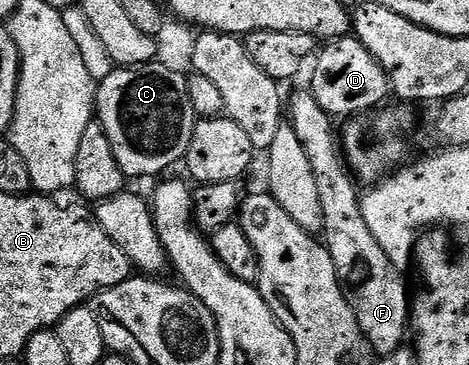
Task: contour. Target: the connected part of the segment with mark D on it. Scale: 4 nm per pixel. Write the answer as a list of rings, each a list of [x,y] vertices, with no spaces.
[[[349,36],[329,41],[325,46],[328,47],[325,50],[323,47],[315,55],[316,71],[312,74],[310,89],[314,100],[322,104],[326,113],[336,120],[348,120],[353,116],[364,116],[360,114],[366,113],[367,110],[375,111],[383,107],[384,97],[389,97],[390,94],[388,77],[382,64],[378,64],[378,60],[374,60],[370,52],[366,52],[364,45],[354,36]]]

